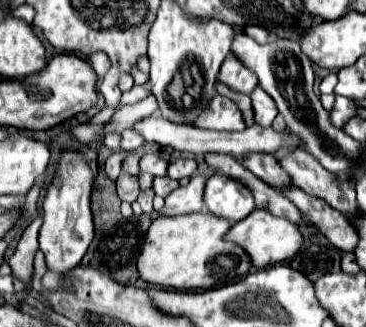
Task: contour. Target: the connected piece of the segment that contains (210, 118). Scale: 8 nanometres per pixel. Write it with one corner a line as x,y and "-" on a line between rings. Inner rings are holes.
218,93
212,97
212,105
208,105
208,109
204,109
204,113
200,113
192,125
214,131
242,131
246,127
240,109
228,97

